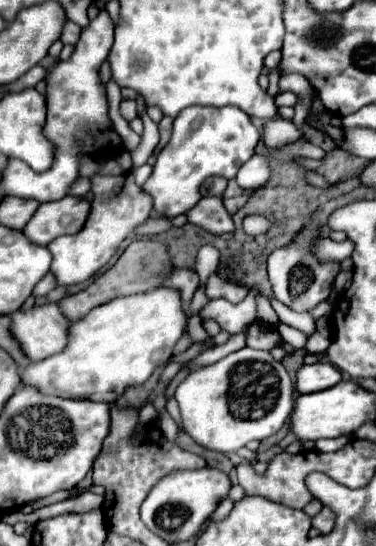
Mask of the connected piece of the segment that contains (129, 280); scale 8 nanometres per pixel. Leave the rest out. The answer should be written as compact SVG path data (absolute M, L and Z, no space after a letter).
M142 238L142 240L134 240L124 252L122 256L118 258L118 262L106 270L92 286L88 286L86 290L74 294L74 296L68 296L60 302L60 308L64 310L66 318L70 322L76 322L80 318L84 318L92 308L100 306L100 304L106 304L118 296L128 296L128 294L138 294L138 292L148 292L148 290L154 290L156 286L162 286L162 282L172 274L172 260L170 260L170 252L168 252L168 244L166 242L160 242L160 240L148 240L148 238Z

